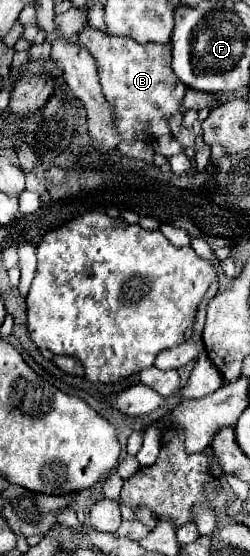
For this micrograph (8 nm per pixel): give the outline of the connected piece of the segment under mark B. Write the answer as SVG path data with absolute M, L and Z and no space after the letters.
M84 27L78 43L86 47L98 65L102 93L114 107L118 117L118 131L124 141L134 141L140 123L150 123L150 137L170 135L166 117L170 113L184 113L182 99L186 85L178 81L170 67L170 45L140 45L130 37L106 37L92 27Z

